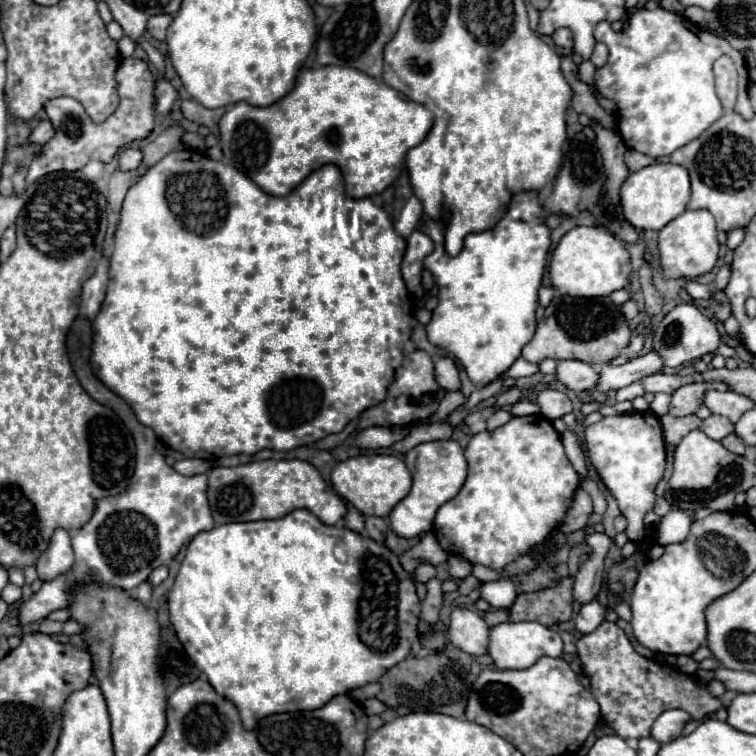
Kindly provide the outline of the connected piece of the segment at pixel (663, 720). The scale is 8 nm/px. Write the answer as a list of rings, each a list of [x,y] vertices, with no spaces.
[[[666,710],[656,718],[652,726],[652,738],[658,740],[660,744],[672,742],[682,734],[688,720],[690,720],[690,714],[686,714],[684,710]]]

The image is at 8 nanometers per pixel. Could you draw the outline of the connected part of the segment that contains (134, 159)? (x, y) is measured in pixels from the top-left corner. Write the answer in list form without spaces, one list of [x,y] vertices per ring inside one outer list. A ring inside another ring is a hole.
[[[126,148],[122,154],[120,154],[120,164],[118,168],[120,170],[136,170],[142,162],[142,152],[138,148]]]

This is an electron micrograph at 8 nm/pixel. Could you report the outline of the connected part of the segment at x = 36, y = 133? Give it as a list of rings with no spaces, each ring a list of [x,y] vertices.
[[[42,120],[40,126],[36,126],[32,130],[32,134],[28,136],[28,142],[36,142],[36,144],[46,144],[50,138],[54,136],[54,126],[50,120]]]

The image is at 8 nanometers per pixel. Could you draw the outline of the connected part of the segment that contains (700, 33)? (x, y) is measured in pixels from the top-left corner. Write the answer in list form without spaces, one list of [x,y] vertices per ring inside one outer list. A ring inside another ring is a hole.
[[[640,8],[630,16],[630,28],[624,32],[614,32],[608,22],[600,22],[594,38],[610,50],[608,62],[596,68],[594,82],[600,96],[618,106],[618,128],[628,148],[656,158],[670,156],[712,126],[722,116],[722,106],[714,92],[712,64],[724,54],[738,64],[742,88],[736,110],[746,120],[754,116],[748,100],[748,70],[744,58],[724,38],[710,34],[702,26],[694,26],[686,16],[664,8]]]

